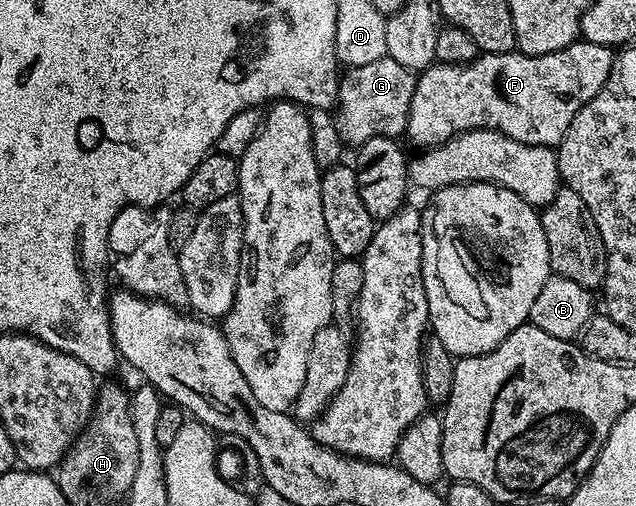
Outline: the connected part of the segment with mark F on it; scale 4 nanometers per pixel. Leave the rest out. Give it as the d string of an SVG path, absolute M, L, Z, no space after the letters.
M589 40L566 46L554 54L528 56L525 52L489 52L481 54L469 64L441 64L425 68L416 76L414 98L410 102L408 130L406 140L417 144L417 149L434 148L447 140L460 135L461 132L472 132L476 128L492 128L495 132L506 134L523 144L546 146L555 149L562 142L574 114L602 90L606 78L612 69L614 52L601 44L592 44Z

